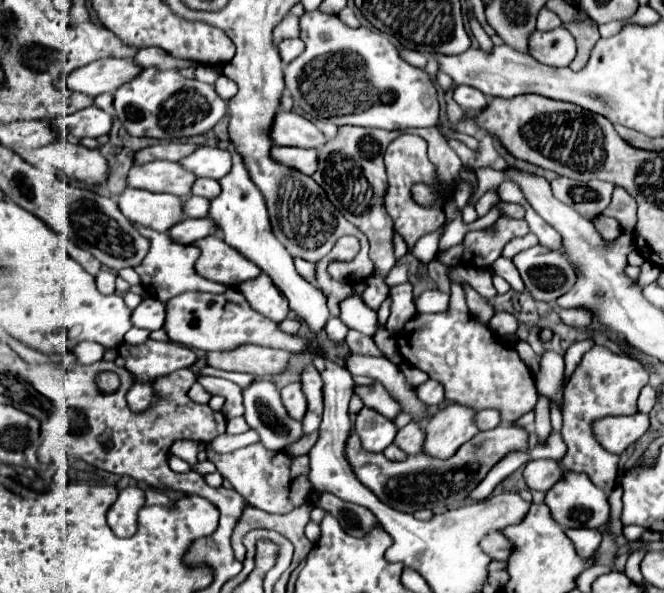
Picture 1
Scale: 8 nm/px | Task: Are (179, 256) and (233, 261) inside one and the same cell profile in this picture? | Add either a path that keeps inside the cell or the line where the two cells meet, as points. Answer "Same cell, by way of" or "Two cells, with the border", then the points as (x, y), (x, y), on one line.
Two cells, with the border (194, 245), (200, 249), (200, 255), (196, 257), (195, 265), (197, 274), (213, 282), (224, 284), (226, 287)

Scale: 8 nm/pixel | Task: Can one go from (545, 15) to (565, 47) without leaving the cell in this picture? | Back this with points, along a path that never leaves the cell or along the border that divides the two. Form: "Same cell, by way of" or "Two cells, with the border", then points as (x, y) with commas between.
Two cells, with the border (536, 30), (549, 31), (554, 30), (555, 28), (558, 28), (562, 25)

